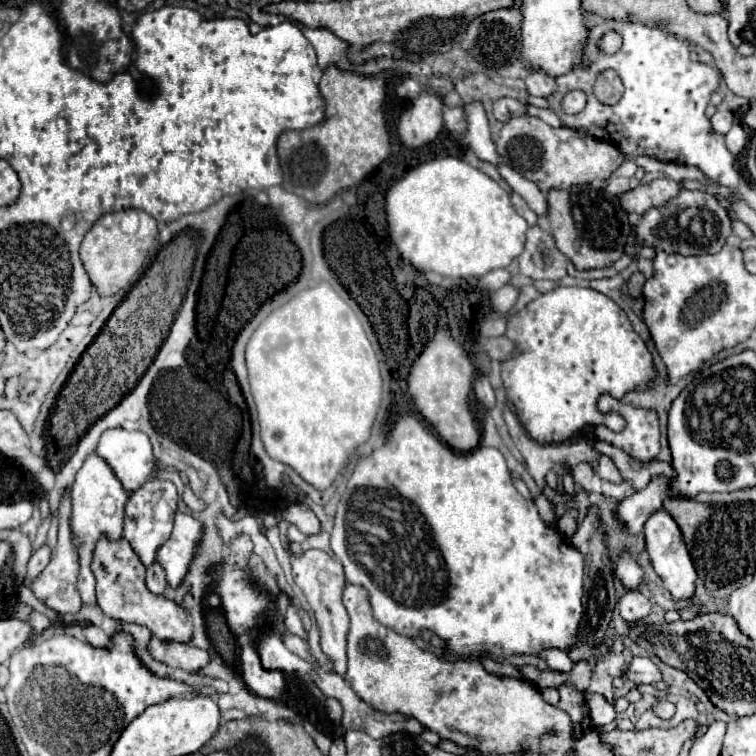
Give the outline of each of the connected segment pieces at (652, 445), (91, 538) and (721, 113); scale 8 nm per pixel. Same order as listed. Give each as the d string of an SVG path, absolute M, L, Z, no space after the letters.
M617 406L613 410L625 418L627 426L621 432L613 432L609 428L599 426L595 428L595 436L617 448L623 448L635 460L641 460L641 462L655 460L655 456L659 454L657 414L651 410L641 410L633 406Z
M93 452L85 460L81 470L77 472L75 484L71 488L71 502L73 502L71 530L73 530L73 538L75 538L75 544L77 544L79 562L81 562L79 592L81 592L83 604L97 606L95 576L89 568L91 554L93 554L95 542L103 534L107 534L111 540L117 540L117 538L123 536L123 508L125 508L127 498L129 498L129 492L125 492L125 488L121 488L121 482L117 480L117 476L113 476L113 468L109 468L109 464L105 464L105 460L101 460L101 456L97 456L97 452Z
M717 110L711 118L711 124L713 124L713 130L719 132L719 134L727 134L731 124L733 124L733 112L731 110Z

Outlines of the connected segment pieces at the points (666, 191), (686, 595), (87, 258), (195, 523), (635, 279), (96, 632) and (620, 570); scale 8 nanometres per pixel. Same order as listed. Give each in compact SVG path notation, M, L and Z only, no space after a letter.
M659 178L649 184L639 184L637 188L621 194L621 206L627 212L645 214L649 208L659 208L667 204L673 196L681 192L681 182L671 178Z
M661 508L661 510L657 510L649 516L649 520L645 522L643 534L645 534L645 548L647 548L647 554L649 554L649 560L655 568L655 572L657 572L657 576L663 580L663 586L673 594L673 598L689 600L695 592L697 572L693 568L691 556L685 548L685 542L683 542L681 530L677 528L677 522L669 516L669 512L665 512Z
M139 210L139 226L135 232L127 234L121 226L123 220L123 212L107 212L105 216L101 216L91 230L85 234L83 242L81 242L81 260L85 264L85 270L93 282L93 286L103 294L115 294L121 288L131 286L145 264L145 258L149 256L149 252L153 250L155 244L147 244L147 240L157 240L159 232L157 232L157 220L153 216L149 216L147 212Z
M177 512L169 540L161 544L161 548L157 548L157 562L165 568L167 582L173 588L181 584L199 538L201 538L201 522L191 514Z
M635 272L629 280L627 280L627 288L629 288L629 294L633 298L639 298L641 296L641 290L643 290L643 284L645 284L645 276L641 272Z
M93 624L83 626L83 636L85 636L85 640L87 640L89 644L93 644L93 646L105 646L105 644L107 644L107 634L105 634L101 628L93 626Z
M623 554L621 560L617 562L617 568L615 568L615 576L623 582L625 588L629 590L635 590L641 582L643 582L643 570L635 564L633 556L631 554Z

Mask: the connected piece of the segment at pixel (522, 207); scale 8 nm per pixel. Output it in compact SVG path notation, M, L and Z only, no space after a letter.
M511 194L511 202L513 202L513 206L515 206L515 210L529 222L529 226L537 226L537 220L539 220L539 216L525 204L525 200L521 200L521 196L519 194Z

